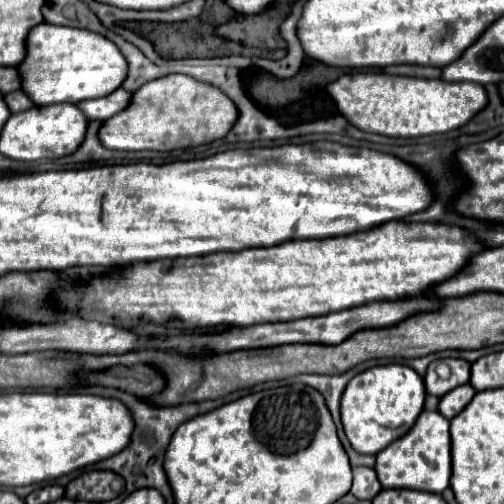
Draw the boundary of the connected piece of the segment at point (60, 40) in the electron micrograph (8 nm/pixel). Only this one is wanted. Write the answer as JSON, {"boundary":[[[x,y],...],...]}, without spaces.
{"boundary":[[[43,22],[29,32],[25,58],[17,70],[21,74],[21,88],[27,90],[27,96],[35,106],[59,102],[77,104],[83,100],[103,98],[117,90],[125,80],[127,62],[119,48],[101,34]]]}

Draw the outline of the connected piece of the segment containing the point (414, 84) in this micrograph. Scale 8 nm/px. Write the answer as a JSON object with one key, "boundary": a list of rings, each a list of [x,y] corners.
{"boundary":[[[382,72],[343,74],[327,86],[327,94],[337,104],[339,114],[355,128],[399,138],[429,136],[461,128],[487,104],[485,88],[479,84],[389,76]]]}

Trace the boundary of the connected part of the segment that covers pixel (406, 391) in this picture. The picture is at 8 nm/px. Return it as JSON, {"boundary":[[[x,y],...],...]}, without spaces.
{"boundary":[[[387,364],[375,366],[357,374],[343,392],[341,398],[341,420],[351,446],[359,454],[377,454],[389,446],[395,438],[401,438],[411,430],[417,416],[423,412],[427,390],[423,376],[409,366]]]}

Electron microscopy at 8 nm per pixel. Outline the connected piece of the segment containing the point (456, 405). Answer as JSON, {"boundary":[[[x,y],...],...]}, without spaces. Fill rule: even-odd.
{"boundary":[[[463,384],[451,392],[447,392],[441,402],[439,402],[439,412],[445,416],[445,418],[453,418],[457,416],[469,402],[471,398],[475,396],[475,388],[471,384]]]}

